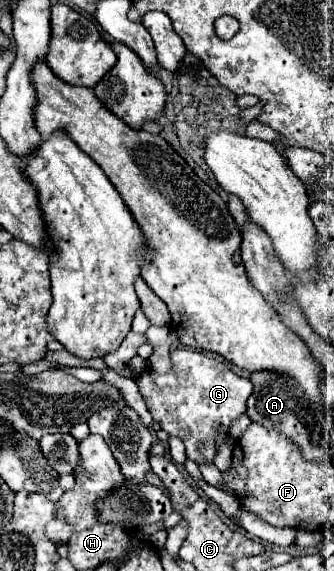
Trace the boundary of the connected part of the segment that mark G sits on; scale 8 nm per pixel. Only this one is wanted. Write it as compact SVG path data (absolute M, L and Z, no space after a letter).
M172 350L172 364L174 368L168 374L156 374L152 370L146 370L138 378L140 392L148 404L148 410L156 422L160 422L162 430L166 430L170 436L178 436L186 444L186 454L194 462L212 462L216 452L216 432L220 428L228 430L232 420L236 420L242 412L246 412L246 400L252 394L252 382L248 378L242 378L234 374L224 362L204 356L196 350Z

